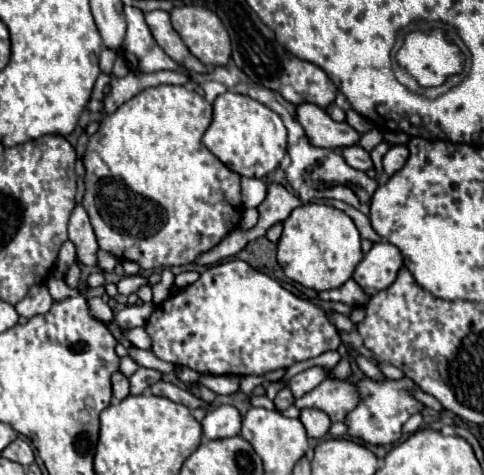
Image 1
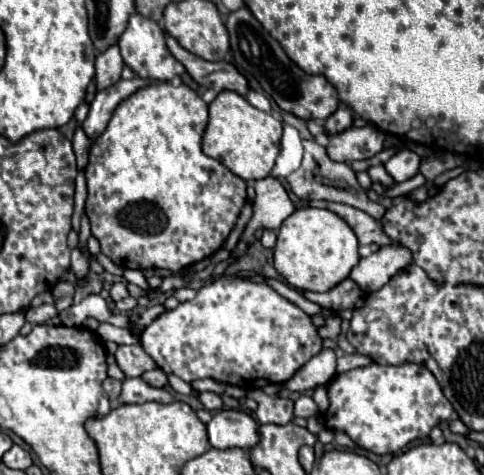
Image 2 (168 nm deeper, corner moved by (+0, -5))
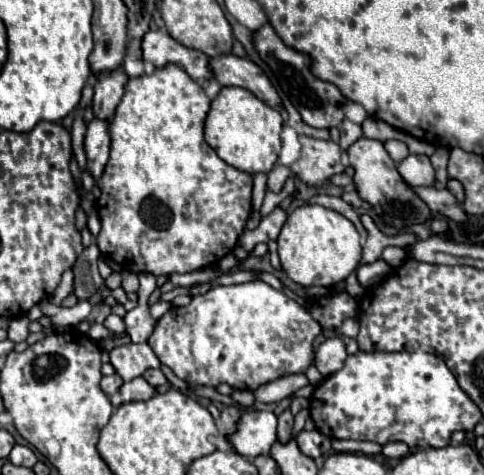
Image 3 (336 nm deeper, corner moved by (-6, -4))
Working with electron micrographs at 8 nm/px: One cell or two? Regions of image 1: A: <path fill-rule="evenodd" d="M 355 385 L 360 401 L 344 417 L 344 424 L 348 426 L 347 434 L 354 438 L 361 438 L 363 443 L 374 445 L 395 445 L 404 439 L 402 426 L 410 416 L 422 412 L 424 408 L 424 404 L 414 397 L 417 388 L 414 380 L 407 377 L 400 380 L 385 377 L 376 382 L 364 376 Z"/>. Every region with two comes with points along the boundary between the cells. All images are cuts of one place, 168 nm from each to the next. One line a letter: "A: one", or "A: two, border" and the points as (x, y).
A: one

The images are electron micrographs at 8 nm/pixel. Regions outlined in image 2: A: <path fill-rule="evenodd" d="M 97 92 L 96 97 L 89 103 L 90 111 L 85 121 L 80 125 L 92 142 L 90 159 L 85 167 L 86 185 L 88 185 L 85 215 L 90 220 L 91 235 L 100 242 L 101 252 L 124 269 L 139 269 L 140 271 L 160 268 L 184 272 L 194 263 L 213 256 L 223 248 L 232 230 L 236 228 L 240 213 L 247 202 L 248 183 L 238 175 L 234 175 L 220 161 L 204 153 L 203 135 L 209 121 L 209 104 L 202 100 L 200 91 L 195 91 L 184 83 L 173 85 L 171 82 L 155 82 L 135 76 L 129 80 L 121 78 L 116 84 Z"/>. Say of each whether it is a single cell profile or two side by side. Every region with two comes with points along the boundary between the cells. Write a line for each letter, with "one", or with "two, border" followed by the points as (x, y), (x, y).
A: two, border (154, 81), (130, 94), (113, 111), (105, 128), (92, 142)

